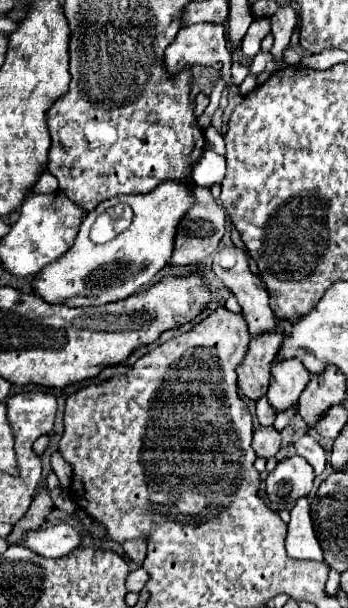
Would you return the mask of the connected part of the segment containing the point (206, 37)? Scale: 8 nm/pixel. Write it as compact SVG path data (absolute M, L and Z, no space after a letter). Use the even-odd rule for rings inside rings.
M186 24L180 28L176 40L166 48L166 68L170 74L186 66L204 64L224 66L224 77L231 81L231 54L226 47L226 30L222 24Z

